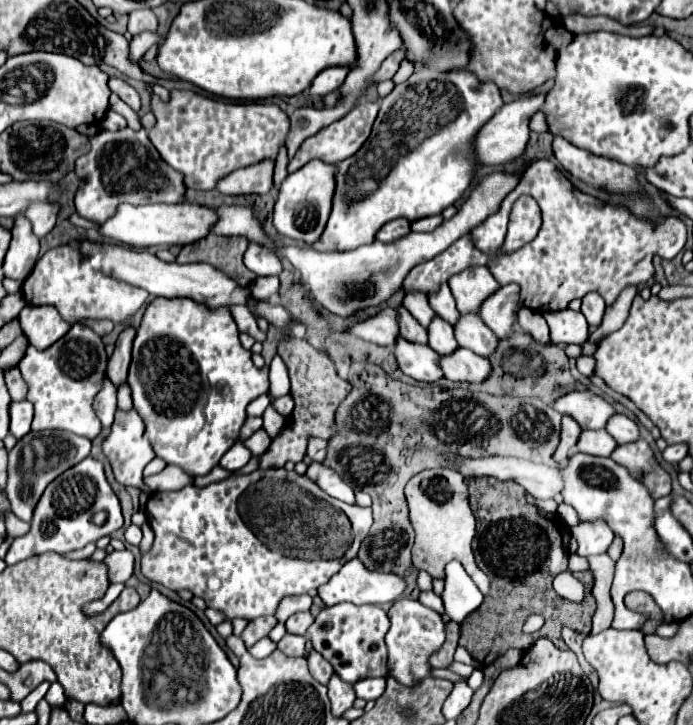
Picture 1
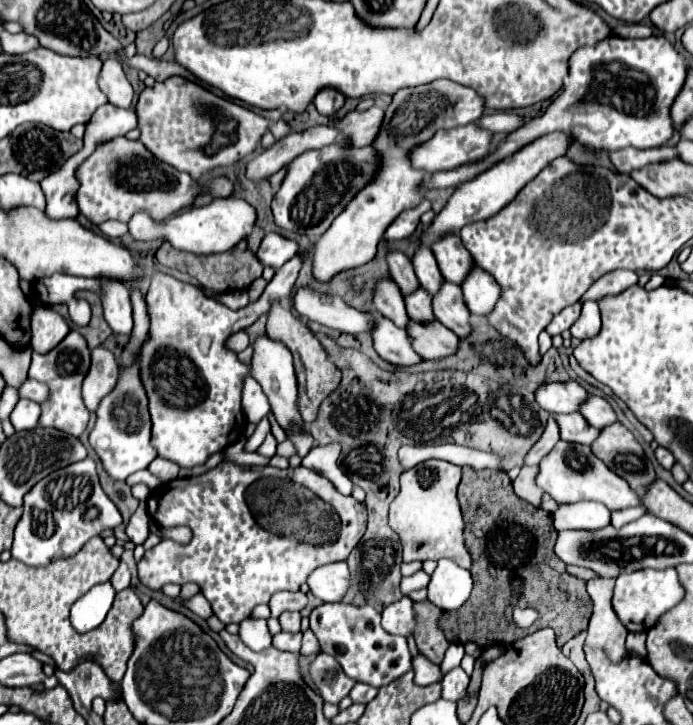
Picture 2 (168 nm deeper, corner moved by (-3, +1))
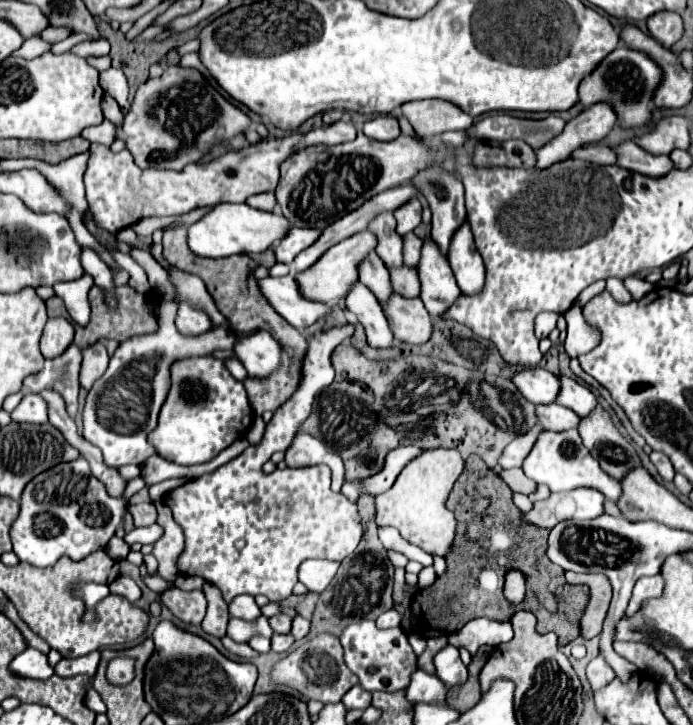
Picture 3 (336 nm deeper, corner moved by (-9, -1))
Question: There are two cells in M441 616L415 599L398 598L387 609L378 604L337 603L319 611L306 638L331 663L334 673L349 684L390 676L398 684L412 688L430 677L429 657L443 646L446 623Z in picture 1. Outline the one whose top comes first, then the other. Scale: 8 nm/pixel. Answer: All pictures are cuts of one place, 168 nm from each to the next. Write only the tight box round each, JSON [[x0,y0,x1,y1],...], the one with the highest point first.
[[385,599,445,688],[306,603,389,684]]

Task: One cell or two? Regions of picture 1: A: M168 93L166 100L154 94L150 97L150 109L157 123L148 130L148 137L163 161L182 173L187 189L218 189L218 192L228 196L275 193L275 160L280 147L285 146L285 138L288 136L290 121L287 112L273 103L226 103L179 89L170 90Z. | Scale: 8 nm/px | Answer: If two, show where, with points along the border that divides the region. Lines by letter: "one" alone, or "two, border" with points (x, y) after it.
A: two, border (274, 160), (259, 160), (253, 164), (236, 168), (226, 174), (215, 185), (216, 188)

